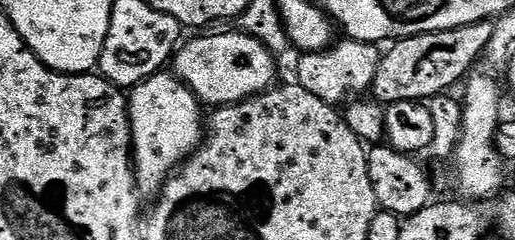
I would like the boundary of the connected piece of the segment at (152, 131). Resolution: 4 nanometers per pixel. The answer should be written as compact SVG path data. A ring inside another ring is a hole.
M171 73L150 75L130 88L127 108L131 118L131 157L135 165L135 183L139 186L140 196L155 197L203 142L205 111L198 97Z

